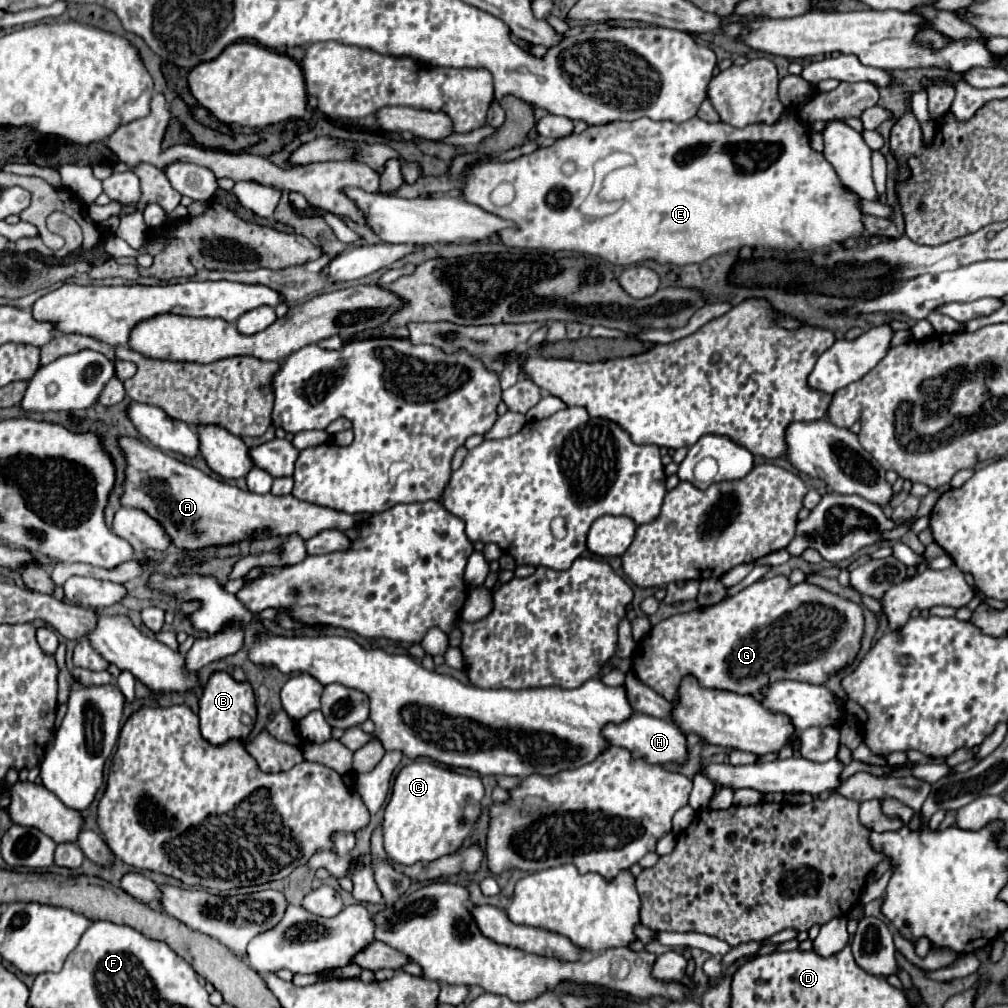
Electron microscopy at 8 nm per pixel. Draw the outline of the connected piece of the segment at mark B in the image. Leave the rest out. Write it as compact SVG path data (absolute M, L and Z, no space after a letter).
M215 672L209 680L209 684L203 688L203 694L199 698L199 718L201 718L201 736L213 744L213 746L221 746L229 740L239 740L245 742L253 730L253 726L245 726L241 722L243 714L247 714L251 720L255 720L257 716L257 708L255 708L255 696L253 696L253 688L243 682L235 682L229 674L225 672Z

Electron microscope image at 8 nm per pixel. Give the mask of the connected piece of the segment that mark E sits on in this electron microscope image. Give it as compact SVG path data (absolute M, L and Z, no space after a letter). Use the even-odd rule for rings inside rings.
M789 108L787 116L773 124L773 126L767 126L767 124L755 124L755 126L747 126L747 128L735 128L735 126L729 126L725 122L717 122L717 124L709 124L701 118L691 118L687 122L671 122L671 120L661 120L661 122L655 122L655 120L649 120L649 118L639 118L639 120L633 120L633 122L611 122L611 124L605 124L605 126L589 126L585 132L581 134L573 134L573 136L567 136L567 138L561 138L557 140L553 146L547 146L547 148L537 148L535 152L527 154L527 156L521 156L521 158L515 158L515 160L509 160L509 162L499 162L497 158L493 156L485 156L483 160L477 160L469 166L465 166L465 174L463 174L463 180L461 180L461 196L463 200L491 212L491 214L497 214L499 218L503 220L513 220L515 222L515 228L507 228L507 232L503 232L503 236L499 236L501 244L505 246L511 246L511 248L541 248L541 250L569 250L569 252L579 252L579 254L591 254L591 256L599 256L611 264L617 264L617 266L629 266L629 264L637 264L637 262L643 262L643 260L657 260L661 264L693 264L693 262L703 262L711 256L717 256L717 254L723 254L727 250L733 250L733 248L743 248L743 246L771 246L771 248L783 248L783 250L793 250L793 248L805 248L805 250L817 250L817 252L827 252L831 244L843 244L845 240L863 240L863 236L859 234L863 230L859 218L861 218L861 210L857 208L857 194L849 194L845 192L845 188L841 186L833 166L825 160L823 154L815 152L811 146L809 146L809 134L807 134L807 124L797 116L795 108ZM611 152L627 152L635 158L635 166L639 168L639 172L643 172L645 176L639 178L637 182L637 194L625 194L623 196L623 204L617 212L613 212L611 216L605 216L605 218L589 218L589 216L583 216L579 206L585 202L589 190L591 190L591 184L593 184L593 164L599 160L599 158L605 158L607 154ZM567 162L573 162L575 164L575 172L571 174L565 174L563 172L563 164ZM501 182L511 182L515 186L515 200L509 204L509 206L493 206L489 196L491 192L495 190L495 186L499 186Z

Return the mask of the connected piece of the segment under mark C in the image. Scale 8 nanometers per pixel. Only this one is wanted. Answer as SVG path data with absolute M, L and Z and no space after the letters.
M421 757L403 766L393 782L393 794L385 806L385 852L393 862L431 862L457 852L469 838L481 814L483 784L479 776L467 776Z

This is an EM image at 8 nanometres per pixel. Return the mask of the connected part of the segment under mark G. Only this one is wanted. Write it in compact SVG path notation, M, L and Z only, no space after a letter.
M773 576L757 580L745 590L727 596L719 604L695 608L685 614L655 624L647 636L637 644L631 656L635 676L669 702L679 702L679 688L683 678L693 676L701 688L719 688L735 694L749 694L763 700L761 690L779 680L799 680L811 684L825 684L829 676L851 666L861 650L865 628L863 606L827 592L821 586L801 582L791 584L787 576Z

